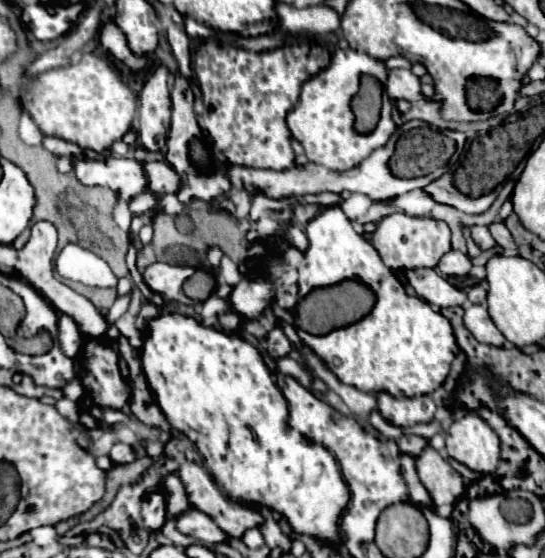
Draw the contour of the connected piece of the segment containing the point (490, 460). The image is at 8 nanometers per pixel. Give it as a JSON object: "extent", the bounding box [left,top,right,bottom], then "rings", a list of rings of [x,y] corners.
{"extent":[447,414,499,474],"rings":[[[465,414],[455,420],[447,432],[447,454],[473,472],[491,474],[499,464],[499,438],[477,416]]]}

